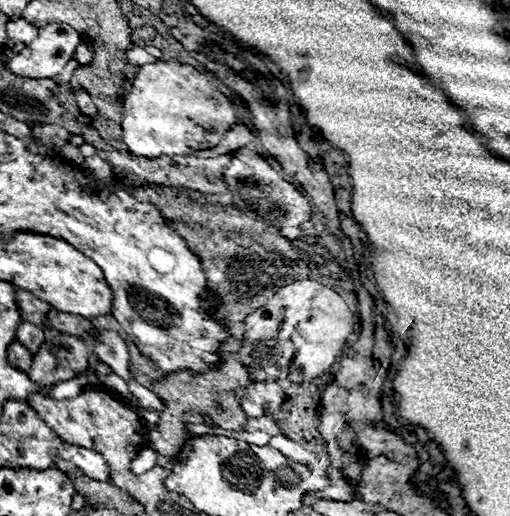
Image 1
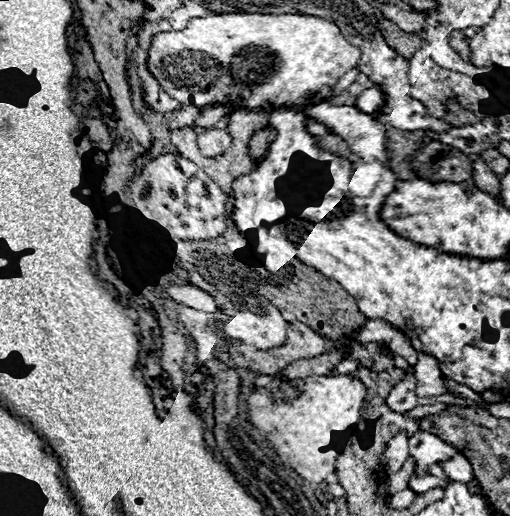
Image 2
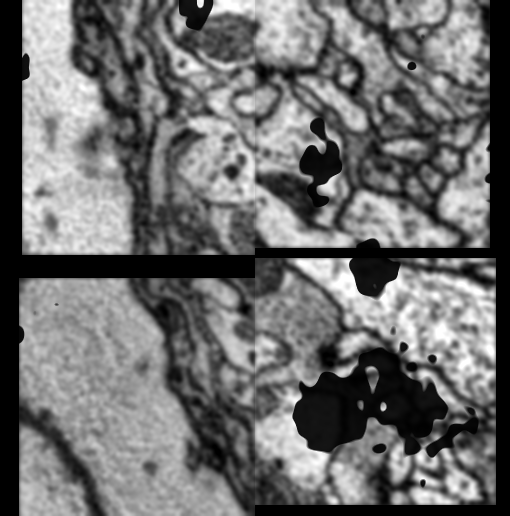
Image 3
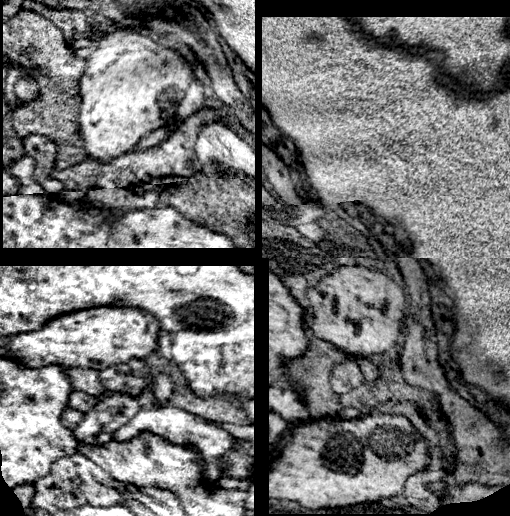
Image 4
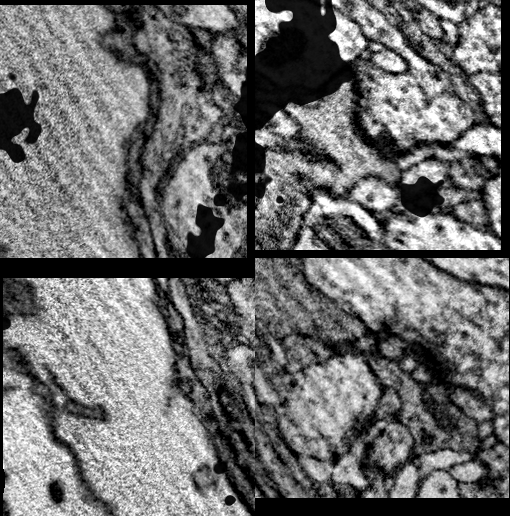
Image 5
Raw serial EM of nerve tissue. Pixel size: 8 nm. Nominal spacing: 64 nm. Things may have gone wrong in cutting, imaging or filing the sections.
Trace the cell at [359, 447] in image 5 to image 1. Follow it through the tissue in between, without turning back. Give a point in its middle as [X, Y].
[136, 55]

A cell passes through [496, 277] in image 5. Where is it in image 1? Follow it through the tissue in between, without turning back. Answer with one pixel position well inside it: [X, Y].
[52, 269]

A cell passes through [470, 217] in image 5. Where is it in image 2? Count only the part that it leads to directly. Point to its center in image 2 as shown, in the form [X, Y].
[483, 177]

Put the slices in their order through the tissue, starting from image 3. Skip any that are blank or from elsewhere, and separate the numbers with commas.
3, 2, 4, 1, 5

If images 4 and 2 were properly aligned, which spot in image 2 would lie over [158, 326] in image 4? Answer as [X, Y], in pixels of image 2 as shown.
[387, 208]

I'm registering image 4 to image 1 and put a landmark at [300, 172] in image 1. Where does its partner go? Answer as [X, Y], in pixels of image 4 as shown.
[250, 134]

